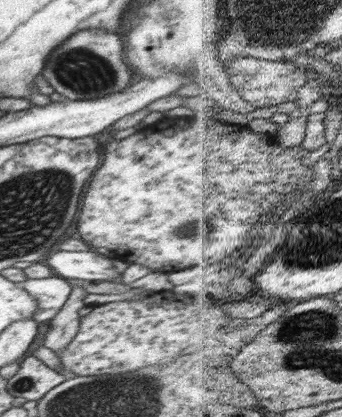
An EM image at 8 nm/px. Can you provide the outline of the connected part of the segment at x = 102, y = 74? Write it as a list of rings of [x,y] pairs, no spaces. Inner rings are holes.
[[[102,28],[80,30],[51,52],[51,60],[47,60],[41,73],[54,92],[67,99],[101,98],[123,90],[131,80],[132,67],[126,64],[124,50],[121,33],[110,33]]]

